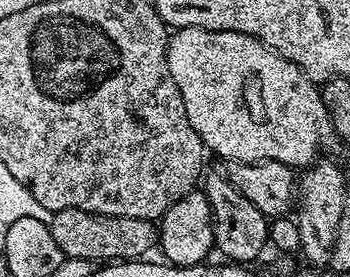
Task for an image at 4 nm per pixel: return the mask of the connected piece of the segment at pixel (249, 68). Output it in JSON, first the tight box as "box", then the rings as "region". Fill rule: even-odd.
{"box":[167,27,332,169],"region":[[[181,27],[168,38],[167,64],[185,101],[189,125],[197,129],[210,154],[212,151],[232,163],[263,163],[272,159],[292,169],[306,169],[316,162],[319,138],[332,130],[320,88],[297,64],[281,58],[260,39],[236,31]]]}

